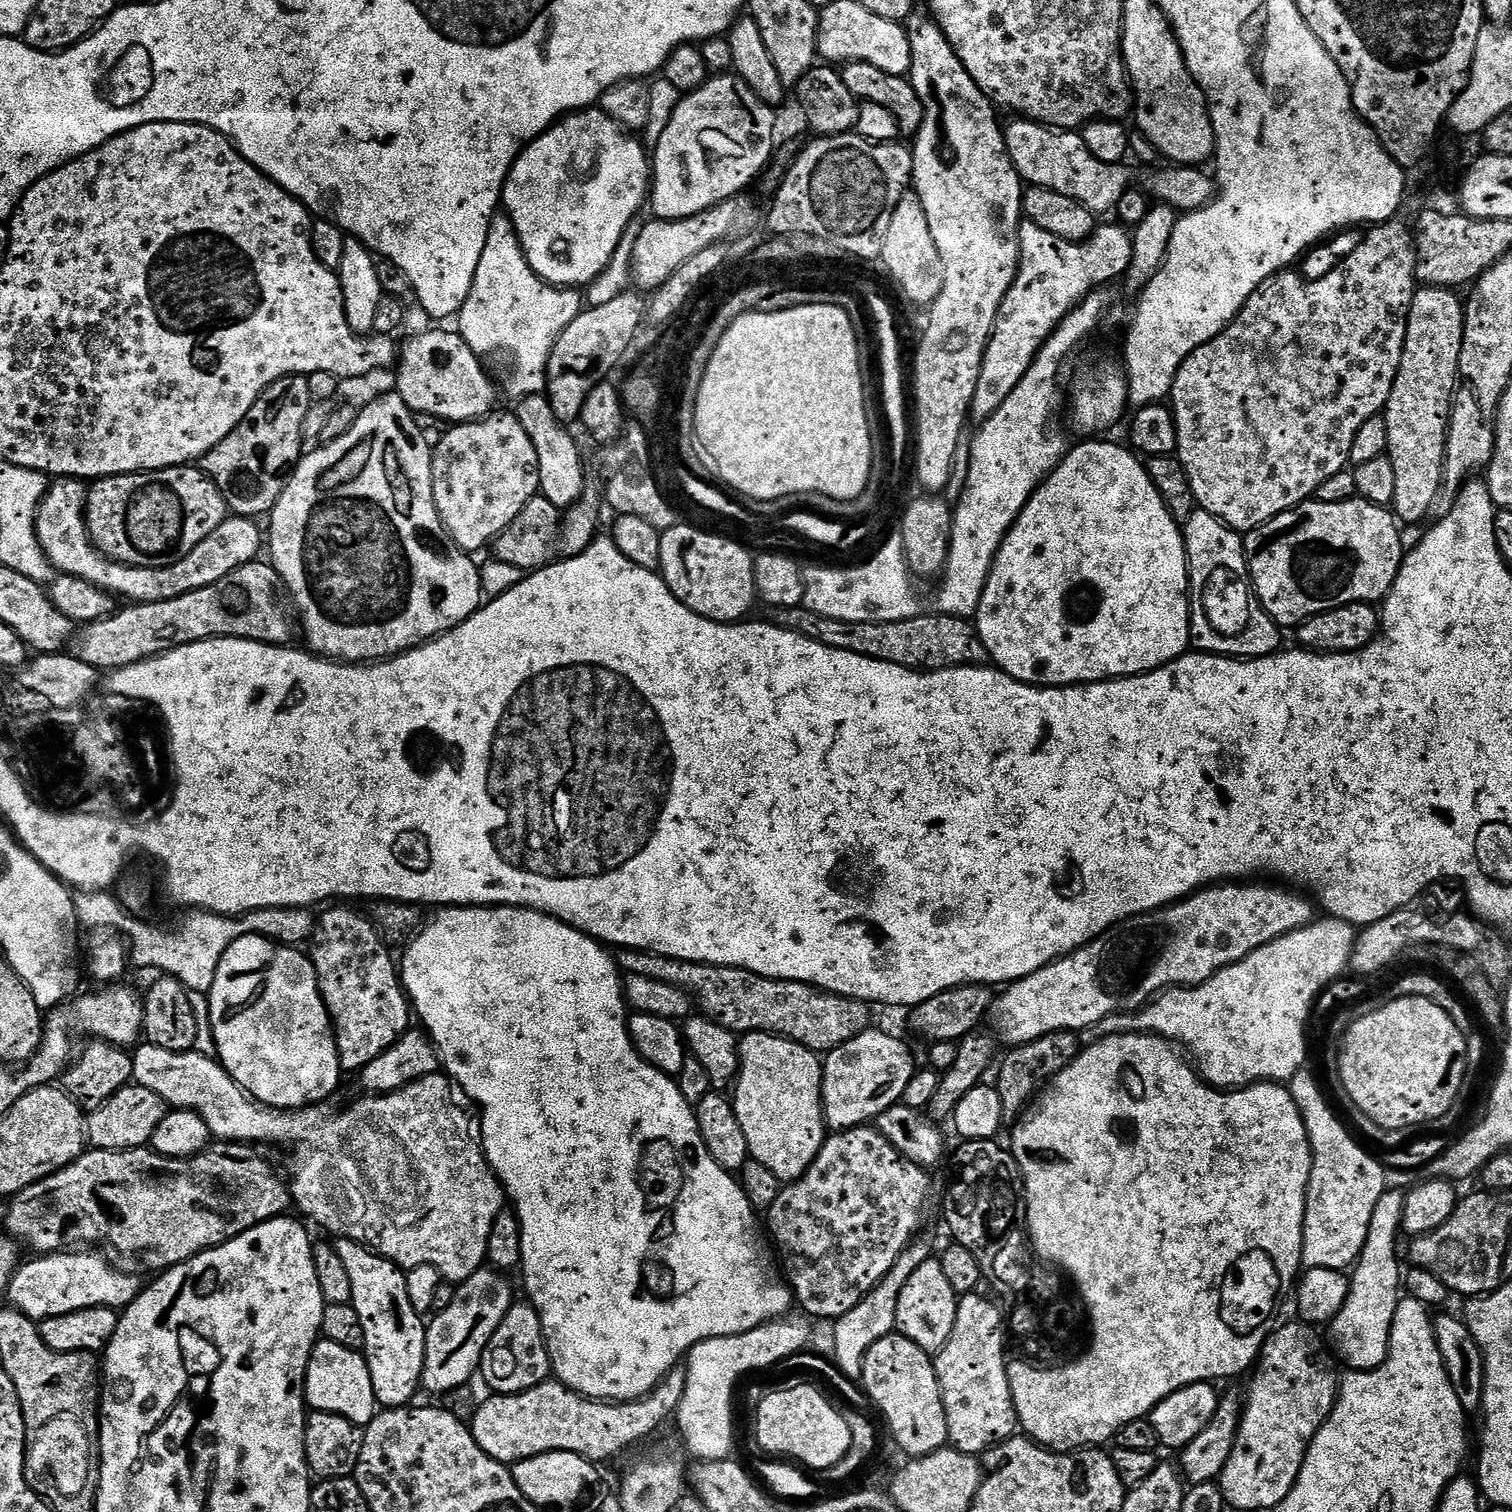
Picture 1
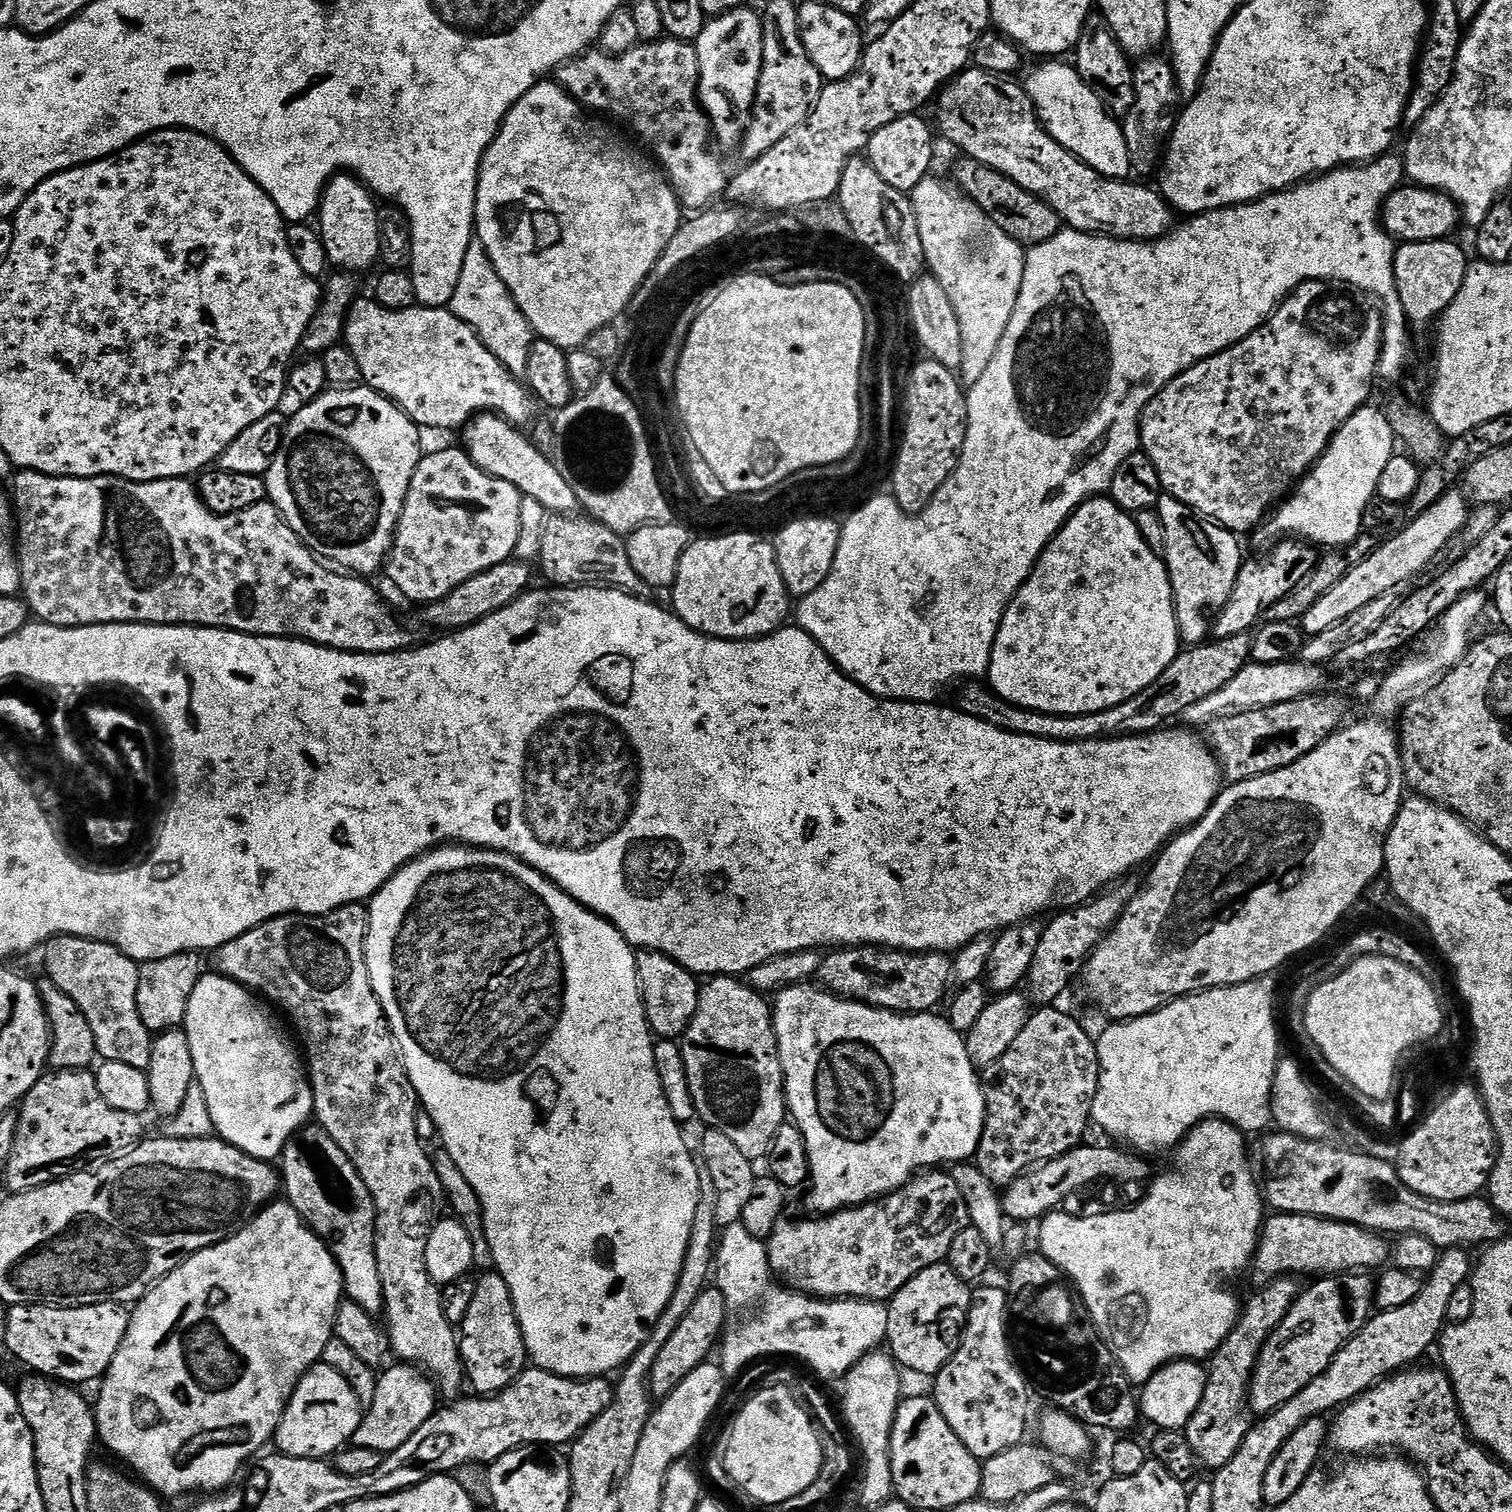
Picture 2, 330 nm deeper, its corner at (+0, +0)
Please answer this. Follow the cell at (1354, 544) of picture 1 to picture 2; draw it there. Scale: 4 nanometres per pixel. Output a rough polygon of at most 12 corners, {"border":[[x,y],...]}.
{"border":[[1284,538],[1241,563],[1215,639],[1251,633],[1316,568],[1317,549]]}

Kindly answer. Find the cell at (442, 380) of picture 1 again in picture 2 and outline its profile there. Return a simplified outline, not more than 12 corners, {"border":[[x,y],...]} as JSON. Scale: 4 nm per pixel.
{"border":[[481,412],[462,448],[549,514],[580,499],[556,461],[517,425]]}

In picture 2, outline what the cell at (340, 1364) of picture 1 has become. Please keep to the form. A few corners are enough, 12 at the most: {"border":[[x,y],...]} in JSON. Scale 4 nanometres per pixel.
{"border":[[321,1362],[298,1382],[274,1444],[323,1460],[351,1441],[362,1405]]}

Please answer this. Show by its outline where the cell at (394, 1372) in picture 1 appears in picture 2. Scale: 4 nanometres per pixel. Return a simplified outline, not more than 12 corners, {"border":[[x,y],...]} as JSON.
{"border":[[305,1126],[282,1192],[327,1244],[344,1295],[379,1317],[376,1207],[342,1146]]}

